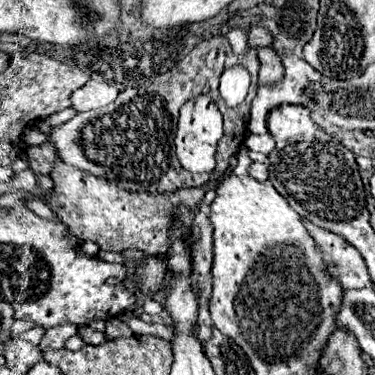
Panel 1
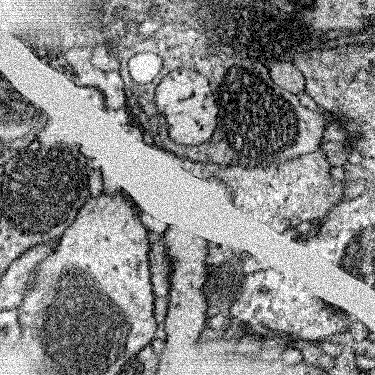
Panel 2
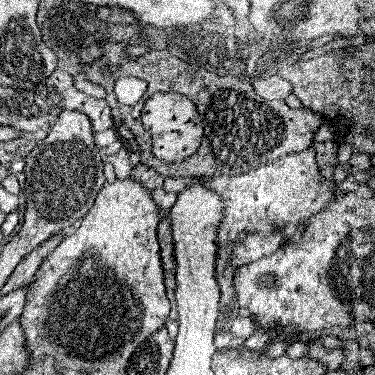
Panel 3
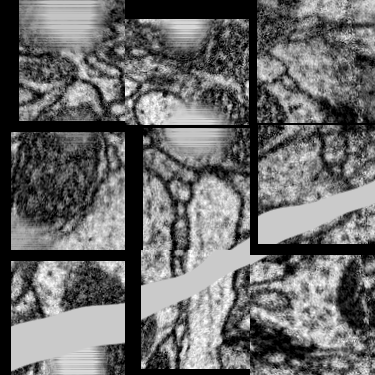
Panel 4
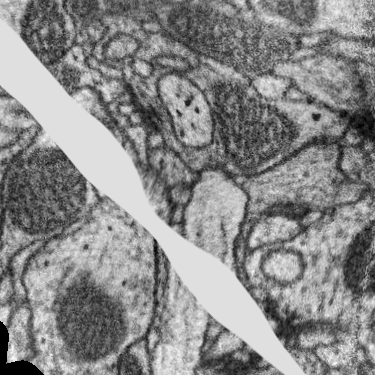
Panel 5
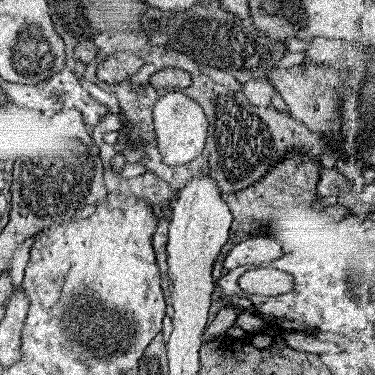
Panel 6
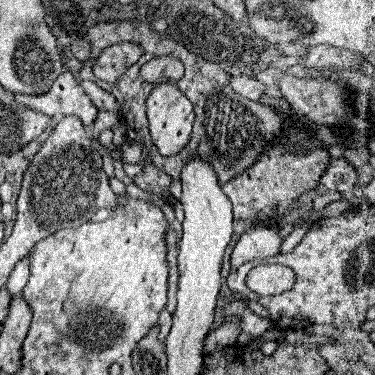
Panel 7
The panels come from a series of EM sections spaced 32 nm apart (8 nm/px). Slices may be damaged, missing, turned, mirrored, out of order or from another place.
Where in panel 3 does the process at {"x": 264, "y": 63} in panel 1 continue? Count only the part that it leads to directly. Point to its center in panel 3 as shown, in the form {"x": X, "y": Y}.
{"x": 82, "y": 83}

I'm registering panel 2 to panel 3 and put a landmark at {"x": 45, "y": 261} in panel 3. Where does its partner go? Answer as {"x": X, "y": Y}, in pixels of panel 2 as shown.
{"x": 25, "y": 279}

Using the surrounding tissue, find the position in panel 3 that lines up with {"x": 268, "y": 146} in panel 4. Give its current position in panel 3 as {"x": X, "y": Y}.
{"x": 266, "y": 155}

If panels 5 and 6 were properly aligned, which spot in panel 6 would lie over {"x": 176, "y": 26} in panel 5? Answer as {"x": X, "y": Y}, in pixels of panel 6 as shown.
{"x": 180, "y": 39}

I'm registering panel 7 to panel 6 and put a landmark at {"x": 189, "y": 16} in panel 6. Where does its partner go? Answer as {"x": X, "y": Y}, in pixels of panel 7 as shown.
{"x": 186, "y": 7}

